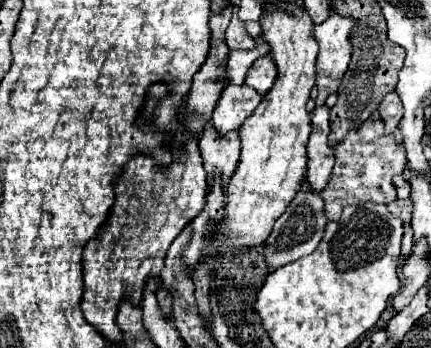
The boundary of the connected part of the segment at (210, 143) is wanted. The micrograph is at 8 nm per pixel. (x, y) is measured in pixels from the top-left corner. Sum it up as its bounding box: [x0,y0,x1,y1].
[199,122,239,186]

